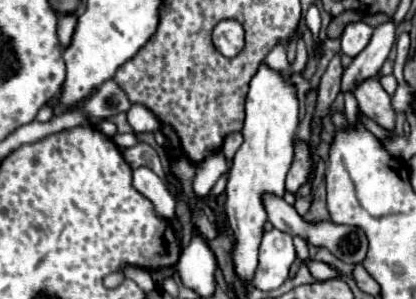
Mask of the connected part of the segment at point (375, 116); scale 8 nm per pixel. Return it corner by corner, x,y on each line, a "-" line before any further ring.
375,77
357,83
355,97
359,103
359,111
363,111
369,119
377,121
385,129
393,131
395,111
391,109
391,95
381,87

